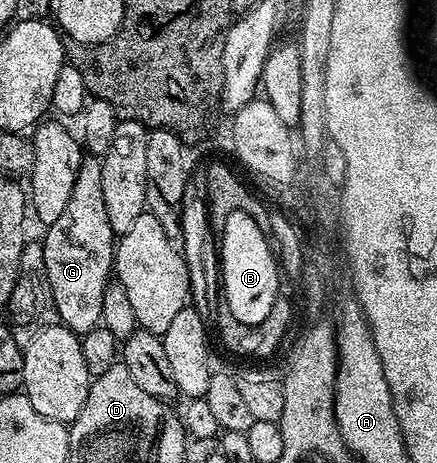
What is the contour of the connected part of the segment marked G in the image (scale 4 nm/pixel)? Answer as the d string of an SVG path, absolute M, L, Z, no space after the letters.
M88 156L81 161L78 180L74 180L74 192L70 192L70 200L62 216L46 226L42 237L46 276L50 292L54 292L60 322L78 336L101 325L104 293L114 274L114 251L118 238L106 216L100 164L101 159L96 156Z

